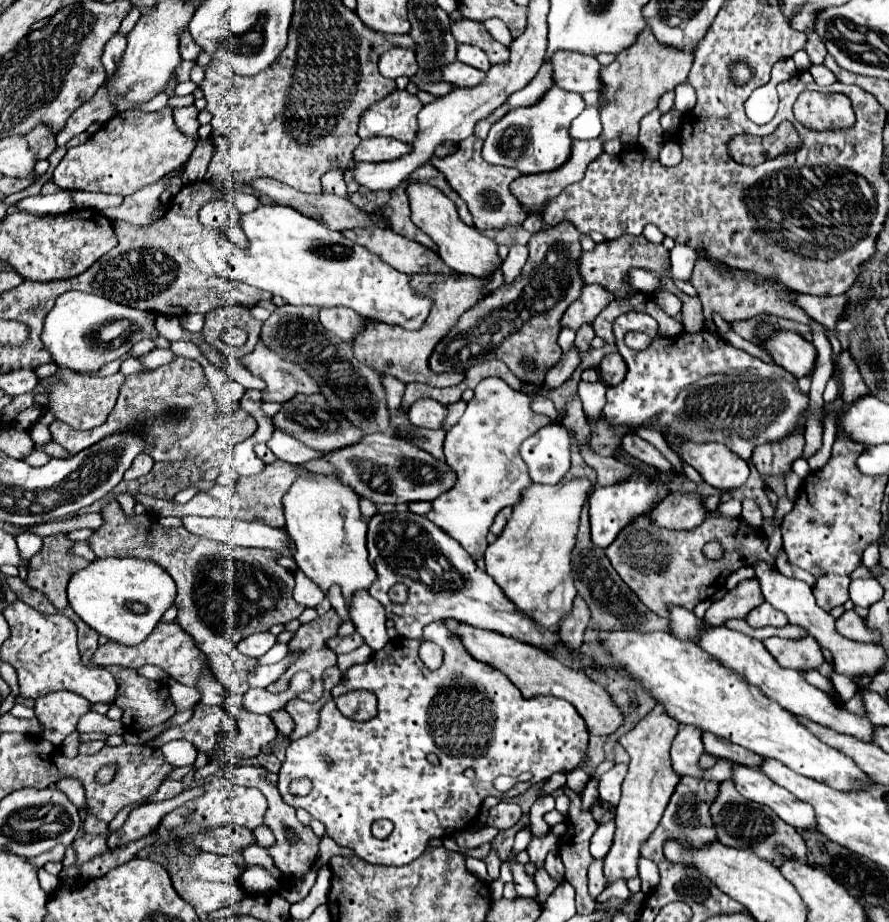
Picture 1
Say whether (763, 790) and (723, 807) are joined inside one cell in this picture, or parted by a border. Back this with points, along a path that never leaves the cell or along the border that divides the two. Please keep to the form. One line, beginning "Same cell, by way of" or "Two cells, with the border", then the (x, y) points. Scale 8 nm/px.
Two cells, with the border (732, 780), (737, 791), (745, 799), (770, 807), (777, 814), (777, 817), (780, 817), (785, 823), (788, 823), (801, 833)

